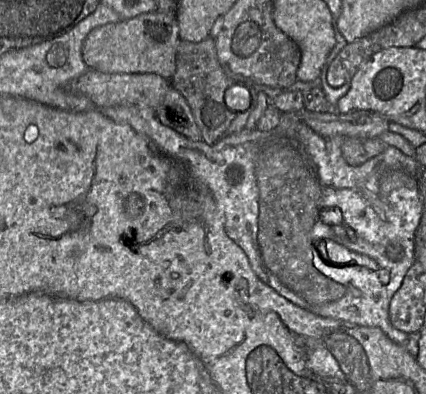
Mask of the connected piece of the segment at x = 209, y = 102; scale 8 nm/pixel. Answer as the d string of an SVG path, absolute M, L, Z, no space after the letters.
M207 37L200 42L179 41L176 52L176 71L171 79L171 85L186 99L201 132L202 140L208 145L215 145L243 130L250 113L256 106L258 91L248 88L251 93L250 106L240 113L229 110L224 96L226 90L235 84L236 81L227 76L219 62L215 38Z

